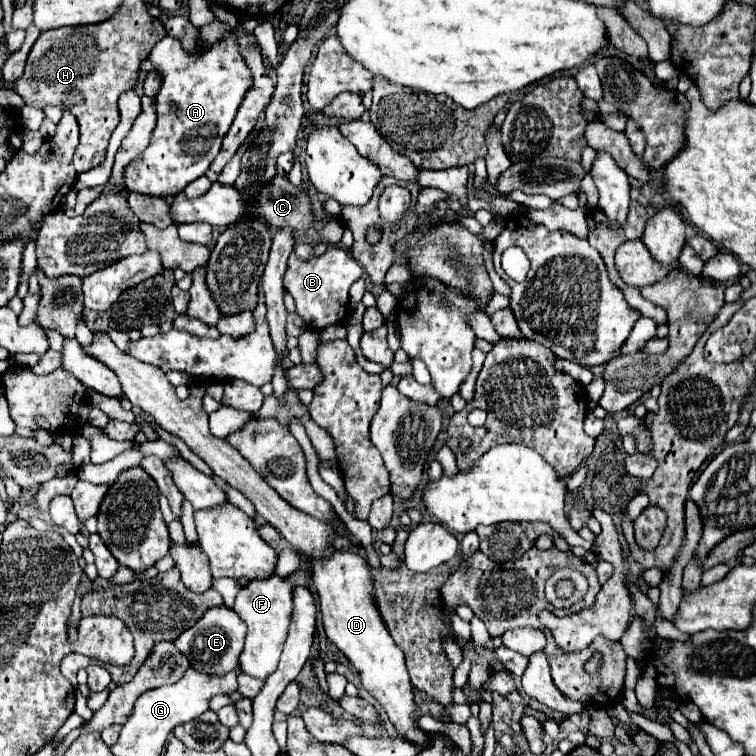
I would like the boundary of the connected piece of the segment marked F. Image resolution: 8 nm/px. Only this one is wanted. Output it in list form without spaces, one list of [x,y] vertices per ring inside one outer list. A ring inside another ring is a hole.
[[[271,576],[269,580],[261,582],[249,582],[239,590],[233,610],[247,624],[245,648],[239,657],[239,666],[245,674],[265,680],[277,668],[293,614],[293,590],[295,586],[281,576]]]

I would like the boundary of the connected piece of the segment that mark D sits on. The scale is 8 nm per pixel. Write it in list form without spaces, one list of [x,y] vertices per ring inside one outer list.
[[[343,550],[329,558],[313,558],[311,570],[329,642],[333,642],[359,670],[365,690],[381,702],[383,710],[387,712],[399,734],[417,744],[427,744],[427,734],[417,728],[417,722],[413,718],[413,686],[409,682],[403,652],[389,636],[389,630],[381,620],[381,612],[377,612],[377,598],[373,596],[373,576],[367,560],[357,552]]]

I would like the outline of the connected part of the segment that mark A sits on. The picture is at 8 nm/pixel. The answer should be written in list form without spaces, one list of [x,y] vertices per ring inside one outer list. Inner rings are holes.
[[[231,34],[199,52],[185,52],[177,38],[165,36],[155,44],[149,60],[163,76],[163,86],[155,98],[157,124],[151,132],[149,148],[125,168],[125,186],[143,196],[167,198],[183,192],[187,184],[201,178],[211,166],[251,86],[251,72]]]

